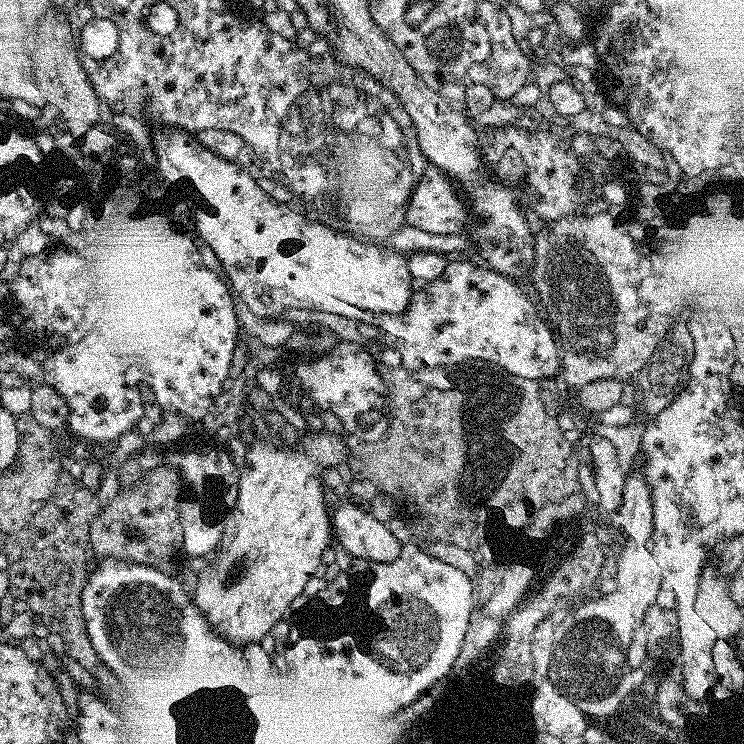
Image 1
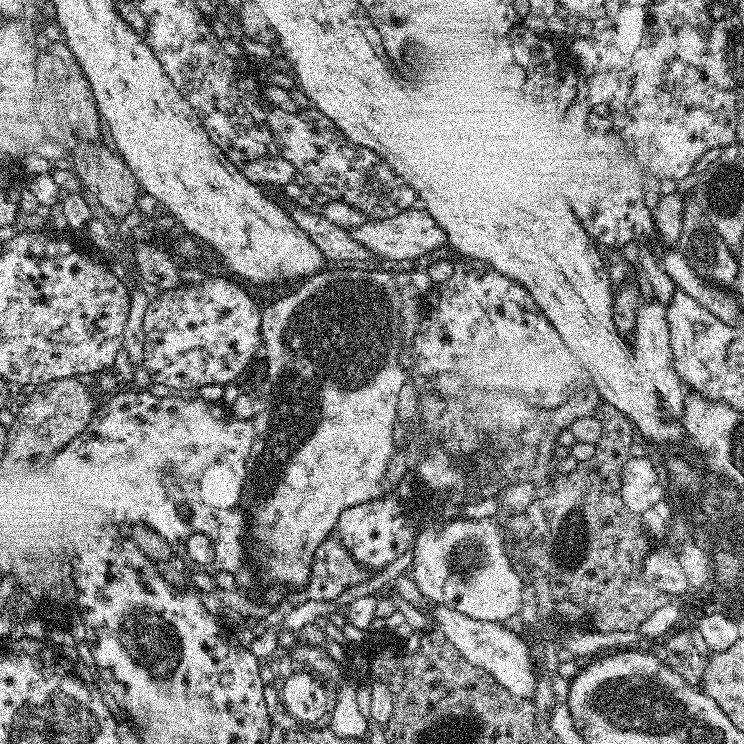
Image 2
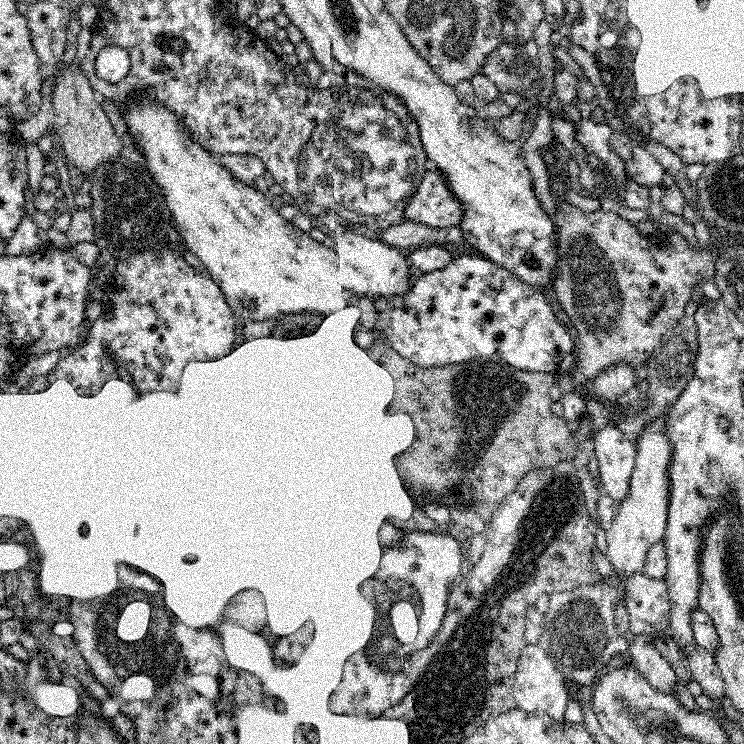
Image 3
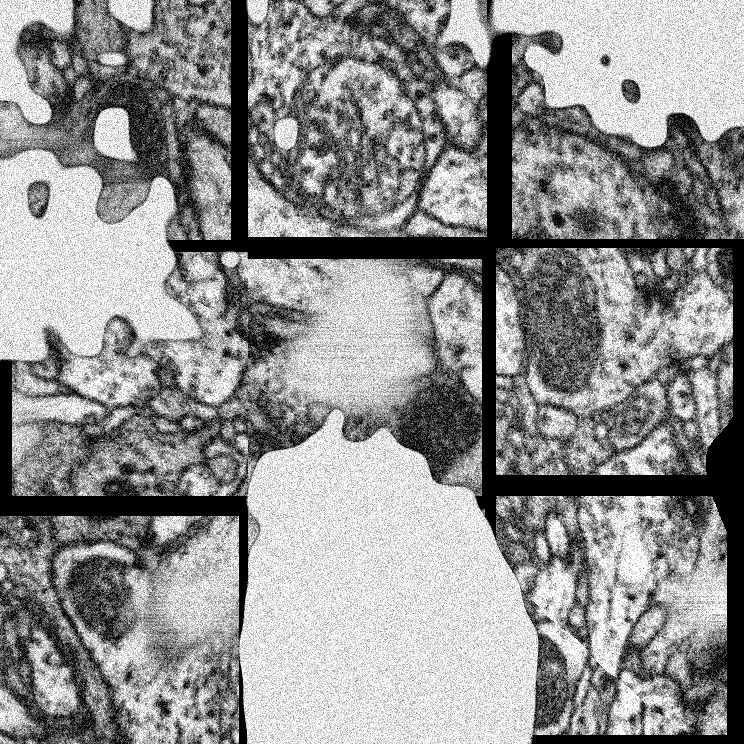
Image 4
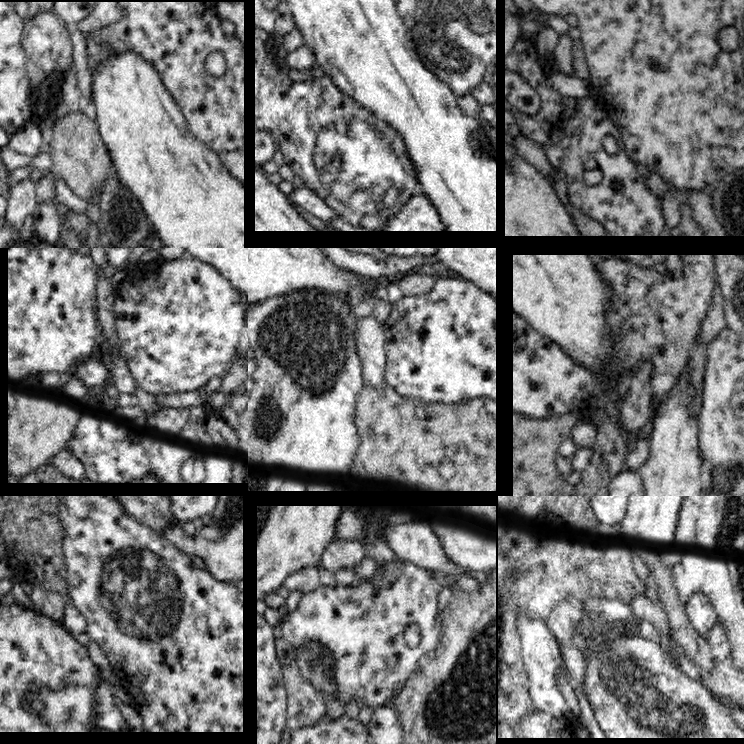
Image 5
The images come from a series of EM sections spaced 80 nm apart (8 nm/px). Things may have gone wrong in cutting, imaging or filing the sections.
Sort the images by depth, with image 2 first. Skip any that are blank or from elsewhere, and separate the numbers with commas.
2, 5, 3, 1, 4

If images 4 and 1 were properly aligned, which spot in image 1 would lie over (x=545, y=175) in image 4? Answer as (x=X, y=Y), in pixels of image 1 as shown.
(x=502, y=168)

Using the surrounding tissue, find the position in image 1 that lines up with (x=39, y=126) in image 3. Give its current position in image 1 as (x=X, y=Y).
(x=49, y=120)

